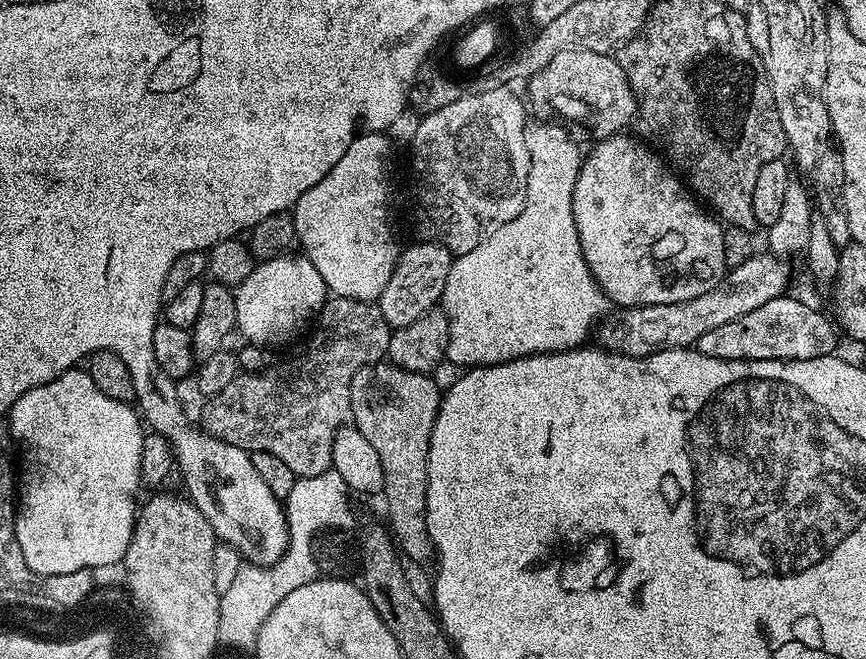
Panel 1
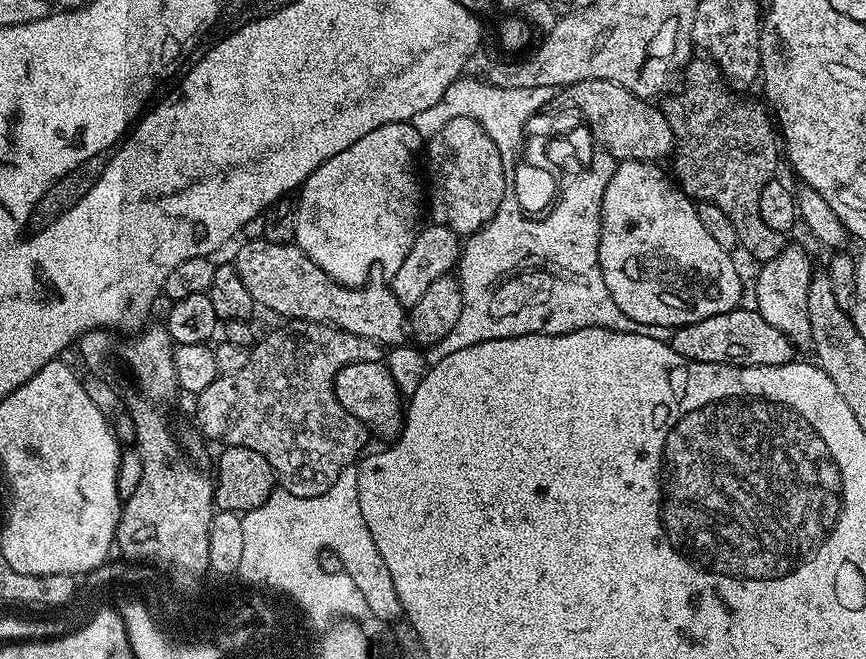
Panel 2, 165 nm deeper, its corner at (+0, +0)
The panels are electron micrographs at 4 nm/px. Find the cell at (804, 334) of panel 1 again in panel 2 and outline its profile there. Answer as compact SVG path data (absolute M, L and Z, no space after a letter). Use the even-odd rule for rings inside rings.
M738 306L733 312L714 314L710 318L702 318L702 322L687 324L675 329L672 333L672 349L686 361L703 364L731 364L738 368L750 366L778 366L793 363L794 345L782 330L770 326L751 307Z

